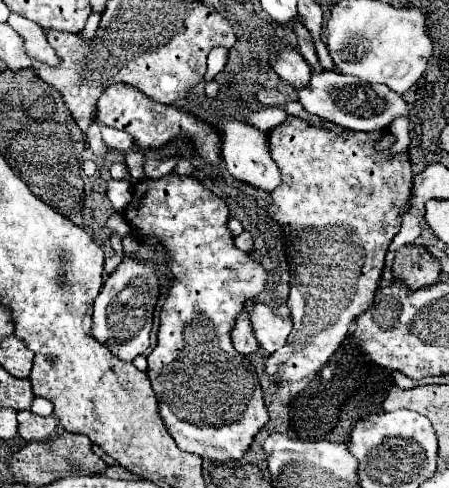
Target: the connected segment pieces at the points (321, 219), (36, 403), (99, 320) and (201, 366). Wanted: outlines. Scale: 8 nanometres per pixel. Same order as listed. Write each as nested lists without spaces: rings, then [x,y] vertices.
[[[289,117],[287,123],[269,133],[271,157],[281,169],[283,183],[271,193],[269,215],[275,217],[287,237],[287,257],[291,265],[291,293],[287,299],[293,331],[287,343],[267,357],[265,373],[273,383],[301,381],[317,373],[345,339],[351,321],[369,309],[381,281],[387,245],[401,227],[401,213],[411,197],[413,171],[407,155],[389,157],[387,149],[395,137],[383,129],[375,133],[351,131],[351,137],[335,137],[325,129],[315,129]]]
[[[35,397],[35,399],[33,399],[33,405],[31,405],[31,411],[37,413],[37,415],[51,415],[51,413],[53,413],[53,405],[51,405],[51,401],[47,401],[47,399]]]
[[[125,257],[101,287],[93,305],[93,339],[107,345],[117,359],[131,363],[149,347],[149,331],[153,325],[153,309],[159,297],[159,277],[145,265]]]
[[[169,173],[161,179],[137,181],[133,187],[133,201],[123,209],[123,219],[133,231],[141,233],[141,241],[149,237],[159,239],[157,243],[167,249],[167,267],[173,273],[159,315],[157,347],[147,357],[147,377],[157,395],[159,417],[181,451],[195,453],[213,463],[239,461],[257,431],[267,423],[267,407],[263,403],[255,367],[235,353],[231,329],[235,327],[241,309],[245,309],[265,289],[269,273],[253,255],[235,247],[235,237],[227,227],[229,205],[207,191],[195,177]]]

